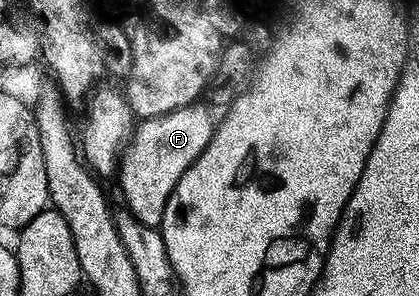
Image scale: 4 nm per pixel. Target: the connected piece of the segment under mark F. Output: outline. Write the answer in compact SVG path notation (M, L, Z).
M198 102L169 115L144 120L134 129L119 165L119 181L128 211L147 230L160 229L170 198L187 170L203 156L214 140L220 121L211 107Z

